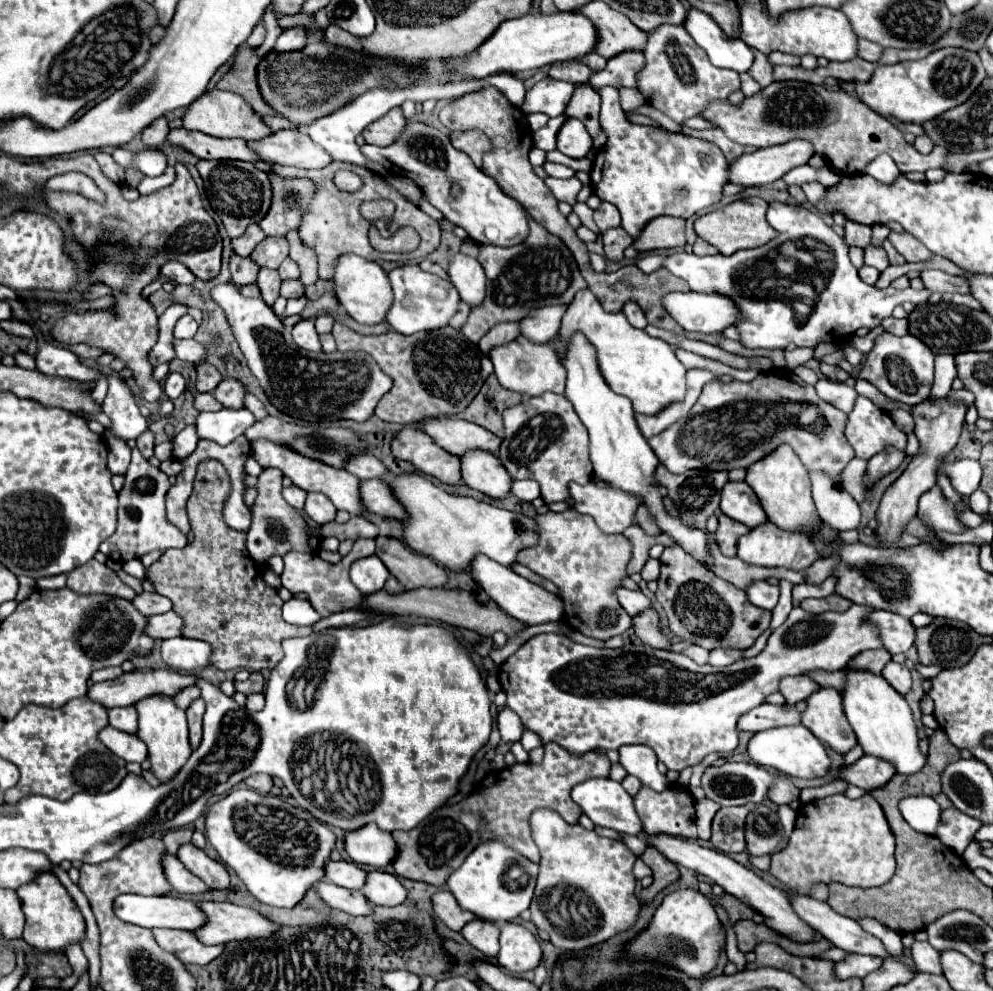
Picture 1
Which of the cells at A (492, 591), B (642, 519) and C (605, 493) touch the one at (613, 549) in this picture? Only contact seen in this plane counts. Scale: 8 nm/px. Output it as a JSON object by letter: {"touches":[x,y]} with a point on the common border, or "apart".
{"A":{"touches":[562,605]},"B":"apart","C":{"touches":[595,522]}}

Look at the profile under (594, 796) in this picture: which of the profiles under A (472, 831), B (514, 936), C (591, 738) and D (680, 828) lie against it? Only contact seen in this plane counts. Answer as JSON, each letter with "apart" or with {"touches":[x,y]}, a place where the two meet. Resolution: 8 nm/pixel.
{"A":{"touches":[579,783]},"B":"apart","C":"apart","D":{"touches":[638,815]}}

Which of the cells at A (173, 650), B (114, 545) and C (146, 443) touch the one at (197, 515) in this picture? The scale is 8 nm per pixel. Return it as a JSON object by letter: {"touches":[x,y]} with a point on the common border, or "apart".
{"A":{"touches":[204,641]},"B":{"touches":[175,548]},"C":"apart"}

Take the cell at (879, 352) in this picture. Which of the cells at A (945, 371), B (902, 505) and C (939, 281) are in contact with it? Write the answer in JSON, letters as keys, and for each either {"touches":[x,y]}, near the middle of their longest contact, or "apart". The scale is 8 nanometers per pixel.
{"A":{"touches":[933,375]},"B":{"touches":[921,401]},"C":"apart"}

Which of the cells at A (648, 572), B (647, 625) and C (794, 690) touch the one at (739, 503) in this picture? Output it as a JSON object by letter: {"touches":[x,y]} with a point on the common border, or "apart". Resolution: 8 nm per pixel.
{"A":"apart","B":"apart","C":"apart"}

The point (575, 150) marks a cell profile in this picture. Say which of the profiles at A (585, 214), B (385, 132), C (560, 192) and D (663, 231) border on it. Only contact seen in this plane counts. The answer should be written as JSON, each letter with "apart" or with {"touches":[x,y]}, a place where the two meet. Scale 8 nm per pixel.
{"A":"apart","B":"apart","C":"apart","D":"apart"}

